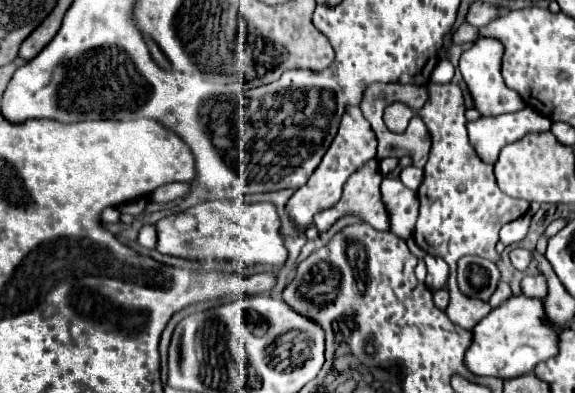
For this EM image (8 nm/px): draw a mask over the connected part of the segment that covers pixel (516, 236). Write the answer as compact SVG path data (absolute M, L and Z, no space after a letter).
M526 213L524 217L520 217L520 219L516 219L516 221L508 223L508 225L504 225L504 227L500 229L500 241L502 241L504 245L520 243L520 241L526 237L526 233L528 233L530 219L532 219L530 213Z

